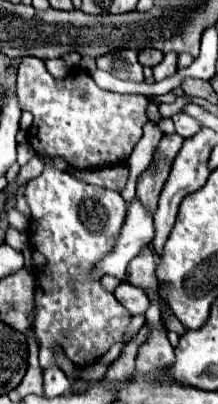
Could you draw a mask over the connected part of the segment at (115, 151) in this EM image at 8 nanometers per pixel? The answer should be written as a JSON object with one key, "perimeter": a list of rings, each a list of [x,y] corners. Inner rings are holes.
{"perimeter":[[[33,56],[23,58],[19,64],[17,96],[21,98],[21,108],[33,114],[33,126],[27,130],[27,140],[33,148],[47,156],[63,156],[79,170],[127,160],[147,122],[145,110],[149,98],[107,92],[81,68],[75,68],[67,78],[57,80],[47,72],[45,62]]]}

